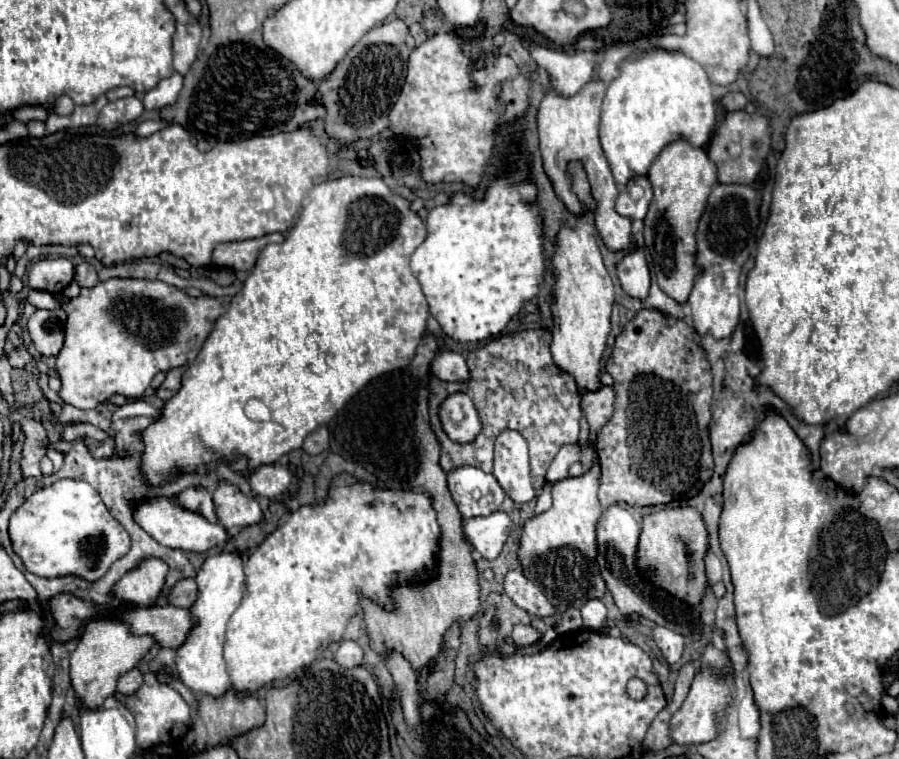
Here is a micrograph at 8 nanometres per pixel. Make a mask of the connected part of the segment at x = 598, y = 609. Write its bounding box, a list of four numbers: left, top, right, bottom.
[581,600,607,630]

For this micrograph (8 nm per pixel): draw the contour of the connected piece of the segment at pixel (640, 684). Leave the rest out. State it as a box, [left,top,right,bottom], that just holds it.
[627,678,647,700]

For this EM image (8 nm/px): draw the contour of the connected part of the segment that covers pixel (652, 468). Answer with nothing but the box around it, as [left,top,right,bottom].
[597,310,713,506]

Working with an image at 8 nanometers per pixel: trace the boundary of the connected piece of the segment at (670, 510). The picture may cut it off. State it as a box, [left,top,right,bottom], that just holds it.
[635,506,707,606]

